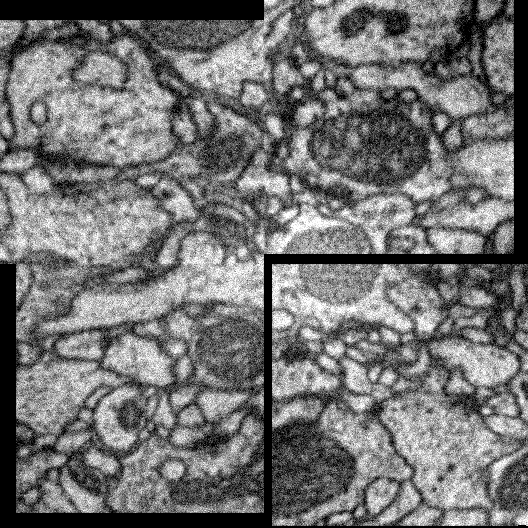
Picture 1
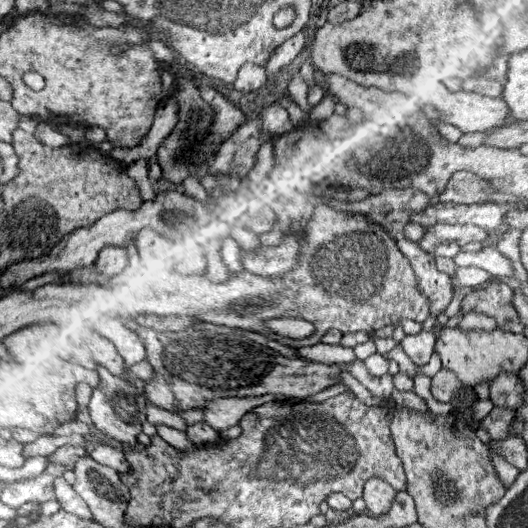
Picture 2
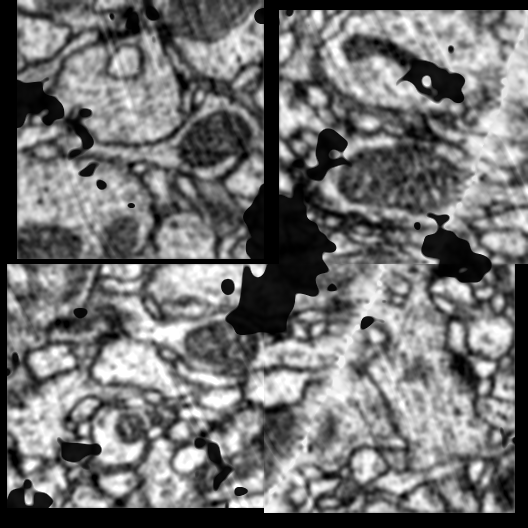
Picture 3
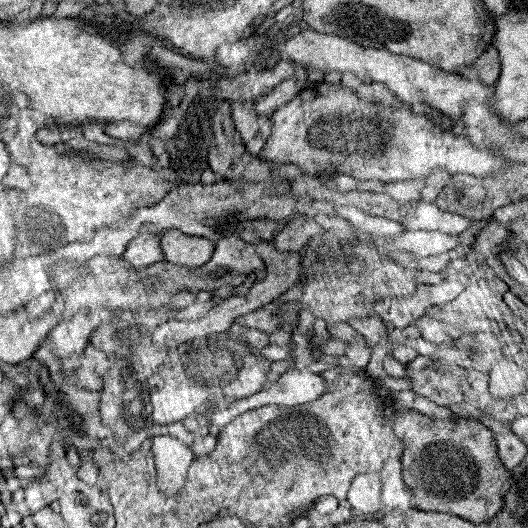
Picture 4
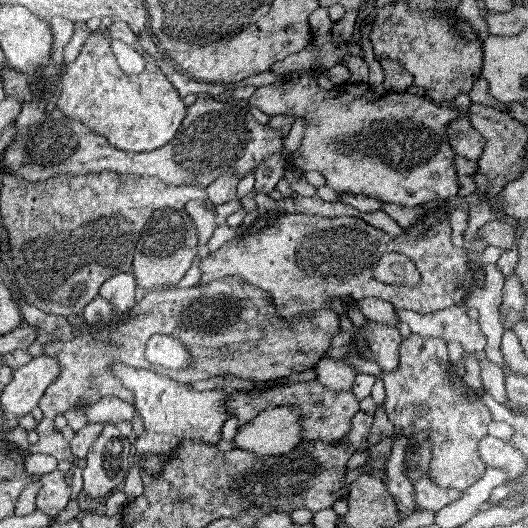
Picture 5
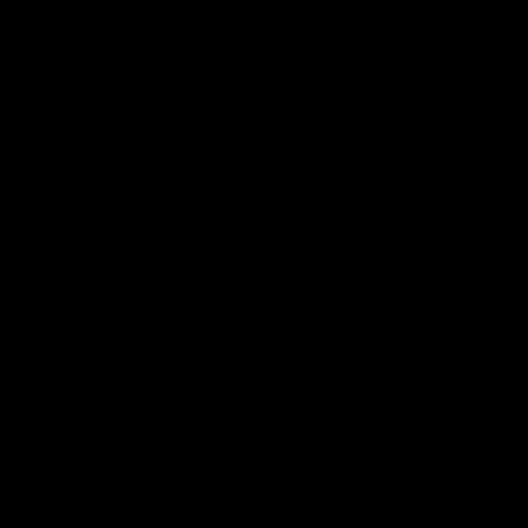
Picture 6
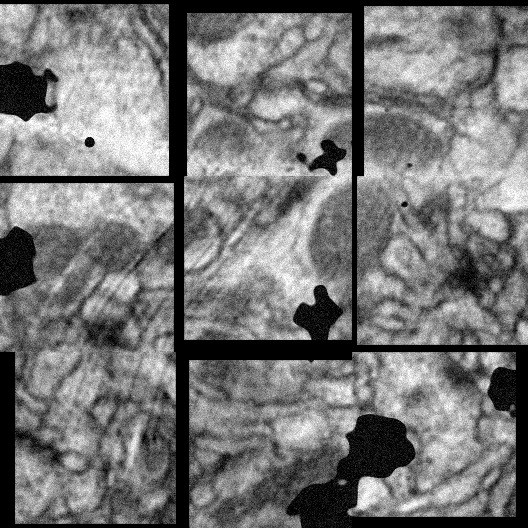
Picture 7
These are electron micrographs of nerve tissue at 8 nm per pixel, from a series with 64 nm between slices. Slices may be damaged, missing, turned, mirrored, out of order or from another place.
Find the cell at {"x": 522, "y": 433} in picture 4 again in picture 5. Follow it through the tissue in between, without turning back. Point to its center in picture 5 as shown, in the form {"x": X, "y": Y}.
{"x": 501, "y": 456}

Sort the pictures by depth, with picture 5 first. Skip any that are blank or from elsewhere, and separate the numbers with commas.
5, 7, 3, 1, 2, 4

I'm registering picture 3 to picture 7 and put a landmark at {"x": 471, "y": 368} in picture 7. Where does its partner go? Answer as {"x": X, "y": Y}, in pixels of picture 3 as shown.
{"x": 471, "y": 351}

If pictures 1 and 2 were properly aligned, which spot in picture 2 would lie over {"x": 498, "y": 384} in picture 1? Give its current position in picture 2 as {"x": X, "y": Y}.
{"x": 502, "y": 387}

